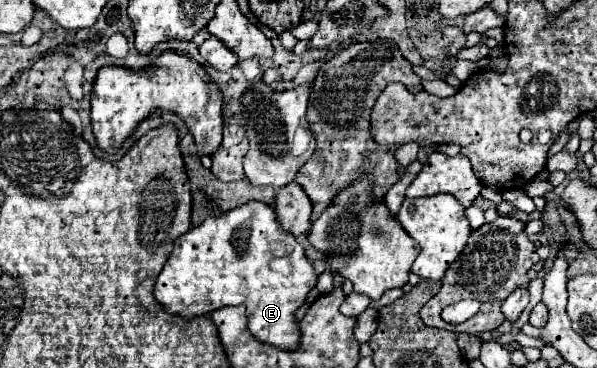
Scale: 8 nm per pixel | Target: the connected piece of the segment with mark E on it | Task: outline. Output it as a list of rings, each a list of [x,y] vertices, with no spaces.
[[[250,201],[220,217],[208,217],[190,233],[180,235],[156,277],[154,297],[168,313],[186,319],[208,315],[226,305],[244,305],[252,335],[280,349],[296,349],[300,331],[294,313],[316,285],[316,279],[304,247],[280,227],[276,211],[262,201]]]

